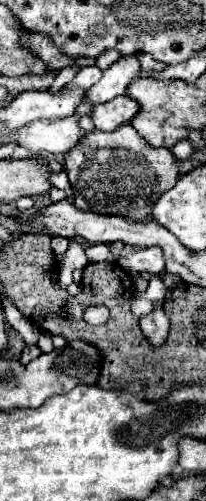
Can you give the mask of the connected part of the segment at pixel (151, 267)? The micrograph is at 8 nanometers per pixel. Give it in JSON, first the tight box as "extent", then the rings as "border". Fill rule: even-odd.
{"extent":[119,247,165,275],"border":[[[145,247],[137,249],[127,257],[119,259],[119,265],[127,271],[133,273],[151,273],[151,275],[161,275],[165,271],[165,257],[163,249],[157,247]]]}

